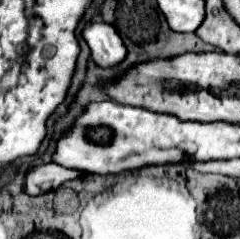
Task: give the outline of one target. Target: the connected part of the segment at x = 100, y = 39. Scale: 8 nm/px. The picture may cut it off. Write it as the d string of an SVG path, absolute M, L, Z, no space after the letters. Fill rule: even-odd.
M89 21L83 29L83 39L91 49L91 57L101 67L113 67L121 63L127 55L127 49L117 35L117 31L105 21Z

